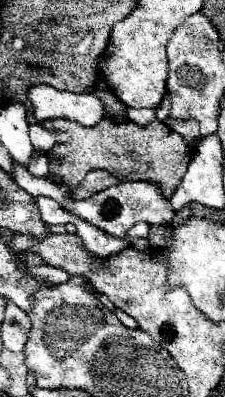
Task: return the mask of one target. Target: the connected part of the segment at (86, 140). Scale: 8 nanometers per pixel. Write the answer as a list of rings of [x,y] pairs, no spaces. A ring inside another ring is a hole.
[[[58,119],[48,121],[44,125],[50,131],[66,131],[70,135],[68,143],[58,143],[52,151],[48,151],[50,173],[48,177],[56,183],[74,189],[88,171],[106,169],[114,177],[124,175],[124,181],[154,181],[162,187],[164,195],[170,197],[174,189],[180,185],[188,163],[194,155],[194,147],[184,141],[180,133],[170,129],[166,123],[154,119],[148,125],[140,127],[136,123],[114,125],[112,121],[100,121],[94,127],[84,127],[74,121]]]

